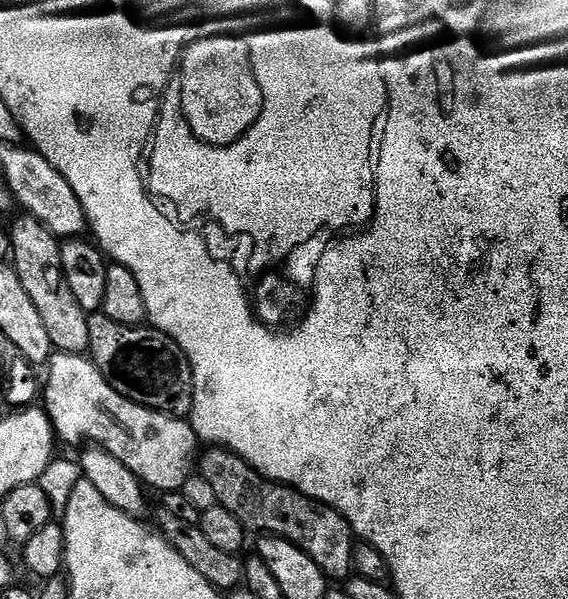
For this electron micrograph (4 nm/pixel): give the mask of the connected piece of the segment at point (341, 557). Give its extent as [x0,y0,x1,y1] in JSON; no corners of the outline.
[196,447,356,582]

